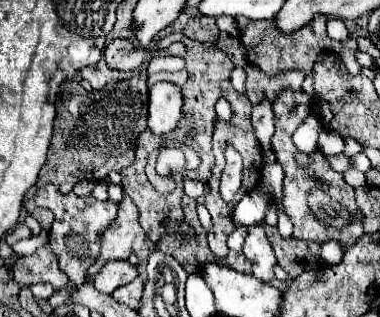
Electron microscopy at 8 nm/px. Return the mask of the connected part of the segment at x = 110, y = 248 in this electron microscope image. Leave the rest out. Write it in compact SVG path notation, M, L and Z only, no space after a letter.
M124 197L120 201L118 217L102 235L102 251L94 261L94 265L88 269L86 281L92 279L106 261L110 259L126 261L130 253L136 253L142 249L144 241L146 241L146 235L138 223L138 207L130 197Z

